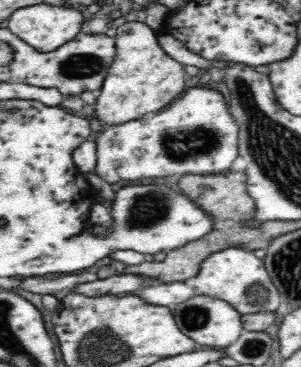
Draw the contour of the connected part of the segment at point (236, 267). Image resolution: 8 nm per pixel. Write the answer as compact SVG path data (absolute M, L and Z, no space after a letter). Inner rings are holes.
M224 248L223 251L215 252L210 257L207 257L201 263L199 274L193 279L193 285L195 293L222 299L230 303L241 316L253 313L275 313L281 303L279 292L271 282L262 259L255 257L253 251L247 252L242 248Z

